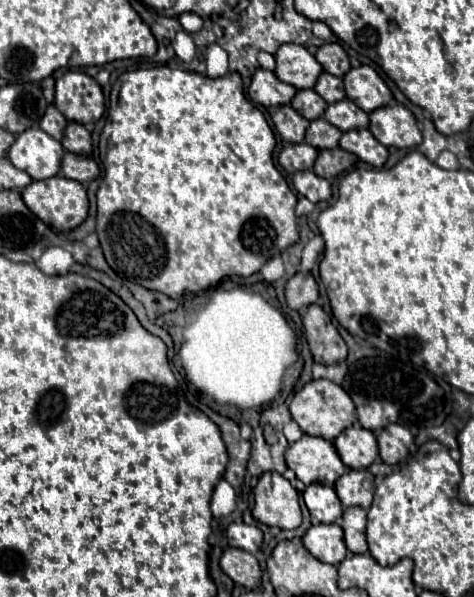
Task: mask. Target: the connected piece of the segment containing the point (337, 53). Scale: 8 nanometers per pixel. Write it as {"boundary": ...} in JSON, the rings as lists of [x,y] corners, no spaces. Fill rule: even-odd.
{"boundary":[[[340,44],[320,46],[318,52],[316,52],[316,60],[322,64],[322,68],[328,74],[334,74],[334,76],[340,76],[340,78],[350,70],[348,54],[344,52],[344,48]]]}

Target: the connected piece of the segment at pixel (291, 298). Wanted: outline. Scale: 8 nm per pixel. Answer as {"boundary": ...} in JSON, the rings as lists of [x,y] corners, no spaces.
{"boundary":[[[294,274],[284,288],[284,296],[286,296],[286,304],[292,310],[300,310],[306,308],[310,304],[314,304],[318,300],[318,286],[312,278],[312,274]]]}

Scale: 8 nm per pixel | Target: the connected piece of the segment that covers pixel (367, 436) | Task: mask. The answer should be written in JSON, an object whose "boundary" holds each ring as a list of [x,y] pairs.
{"boundary":[[[354,424],[348,430],[344,430],[334,440],[334,446],[342,462],[352,470],[366,470],[378,456],[376,436],[360,424]]]}

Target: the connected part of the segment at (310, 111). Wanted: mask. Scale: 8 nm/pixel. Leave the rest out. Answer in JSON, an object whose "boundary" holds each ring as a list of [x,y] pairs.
{"boundary":[[[298,90],[290,106],[294,106],[294,110],[298,110],[306,120],[316,120],[324,114],[328,104],[314,90]]]}

